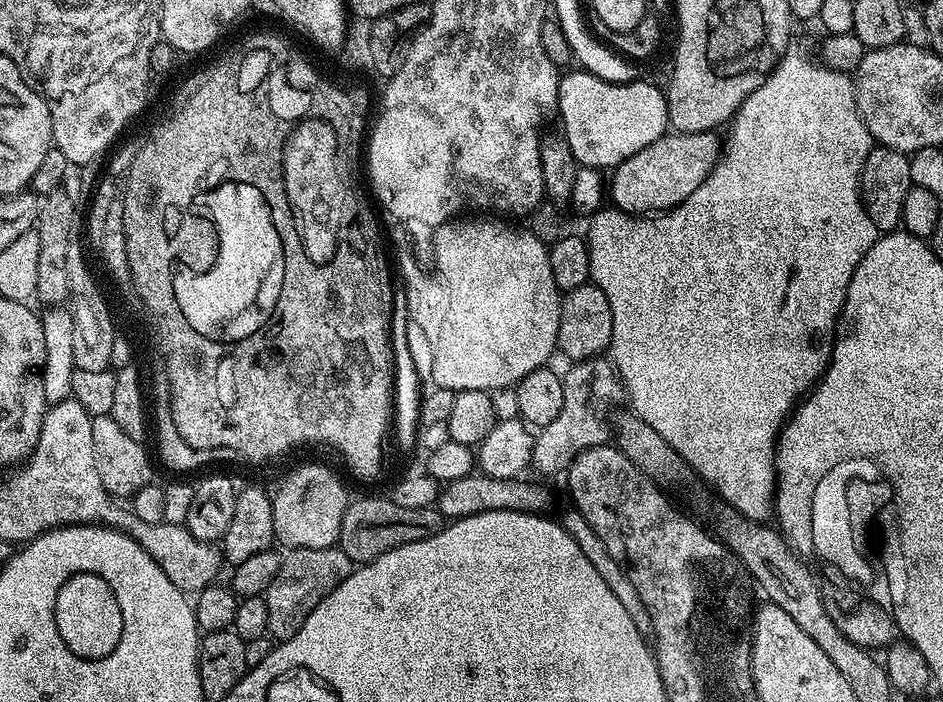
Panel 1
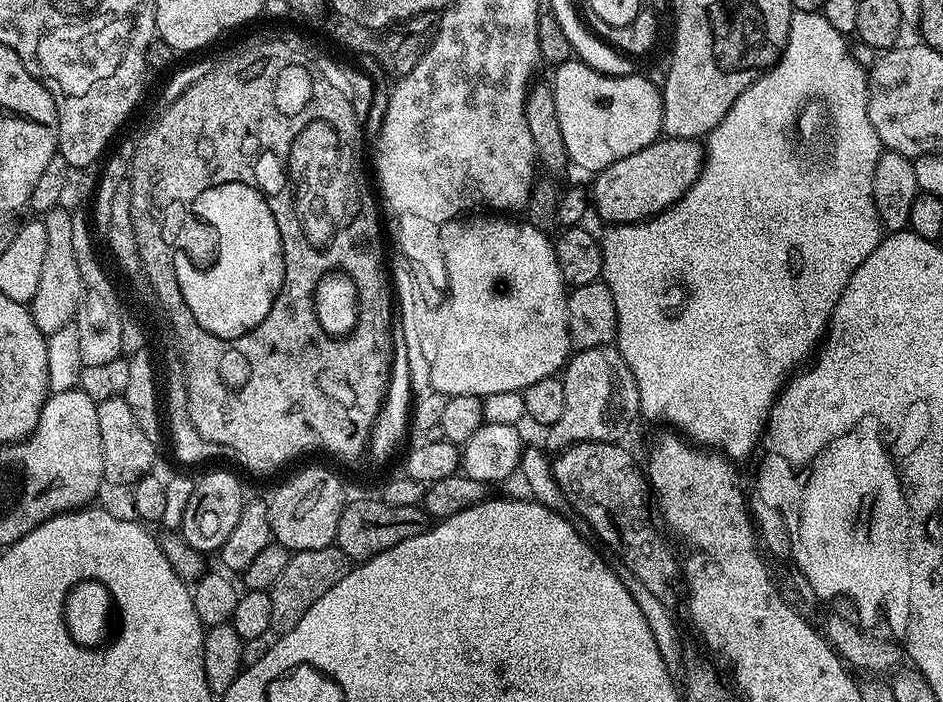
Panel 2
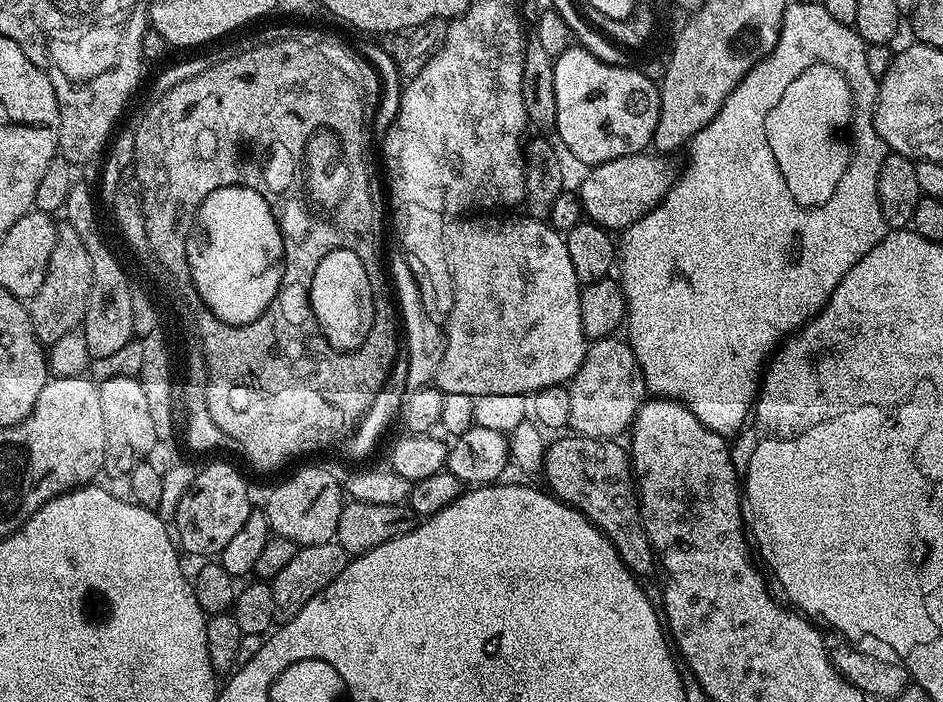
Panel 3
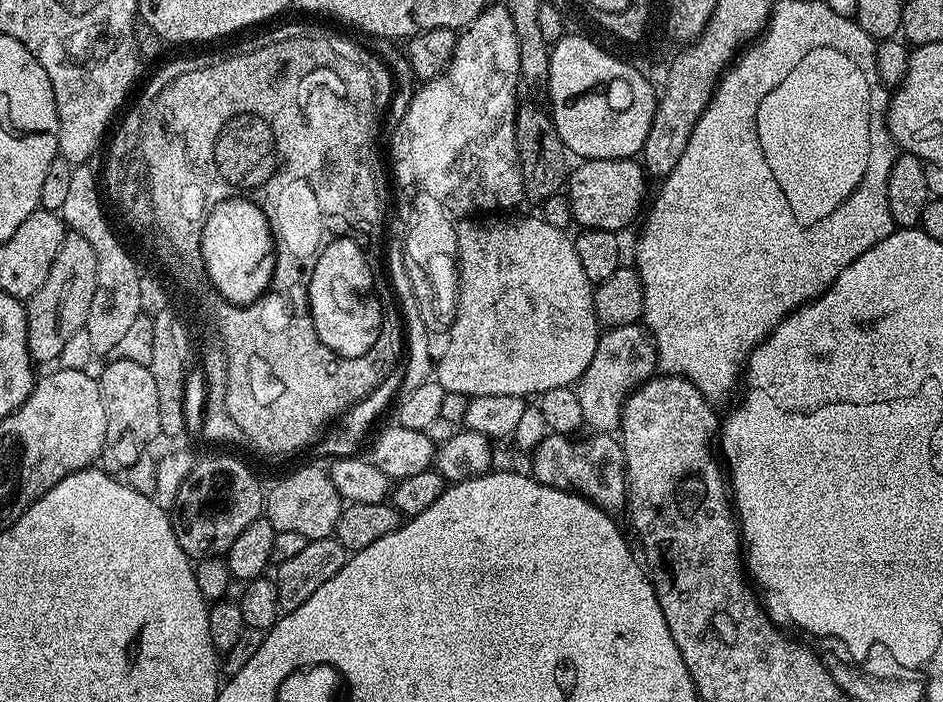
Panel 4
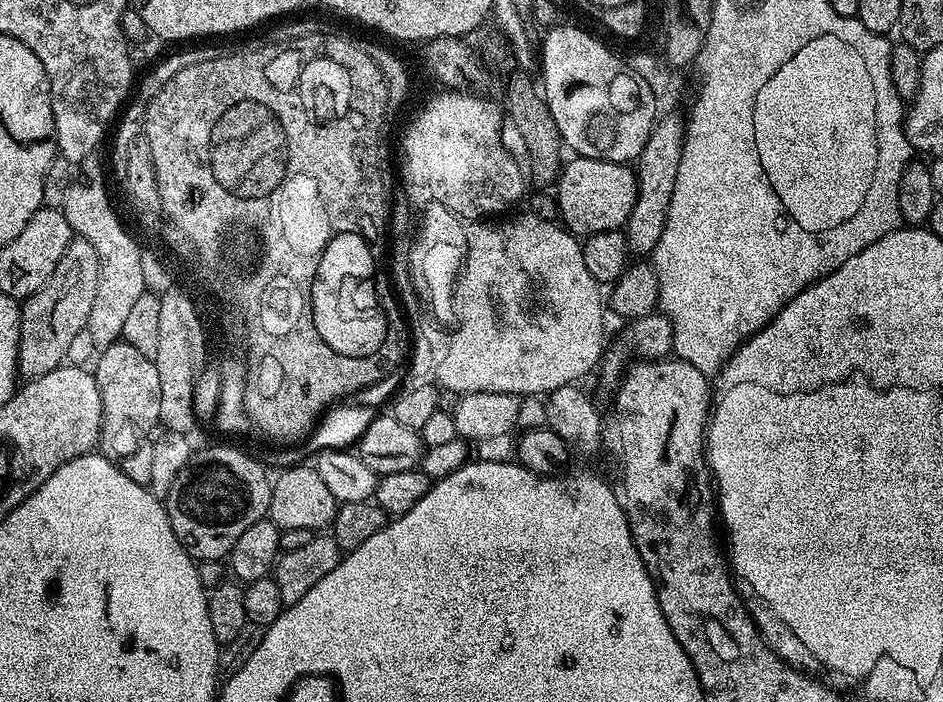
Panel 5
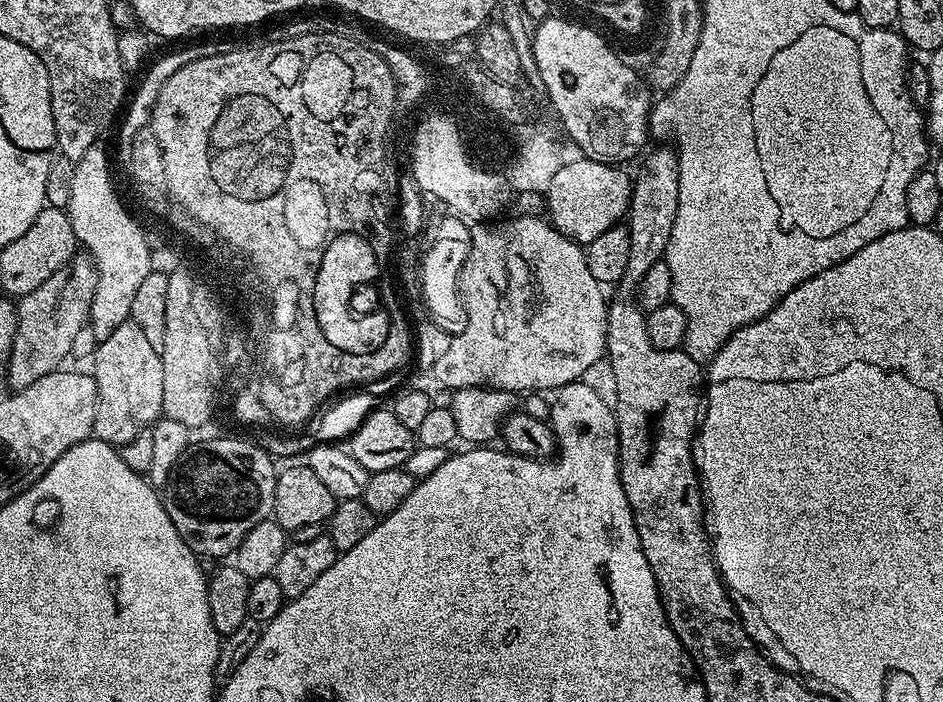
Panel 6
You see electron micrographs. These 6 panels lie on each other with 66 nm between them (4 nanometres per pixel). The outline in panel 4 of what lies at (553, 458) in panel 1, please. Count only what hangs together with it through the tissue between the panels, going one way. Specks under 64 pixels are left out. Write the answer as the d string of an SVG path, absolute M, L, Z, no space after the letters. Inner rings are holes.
M635 323L601 331L600 341L594 350L594 358L590 358L590 366L586 366L586 370L574 385L578 394L578 402L582 402L584 424L600 434L608 434L619 429L620 415L624 409L624 403L628 401L628 396L636 391L641 382L649 379L657 368L656 346L652 342L652 333L647 328Z

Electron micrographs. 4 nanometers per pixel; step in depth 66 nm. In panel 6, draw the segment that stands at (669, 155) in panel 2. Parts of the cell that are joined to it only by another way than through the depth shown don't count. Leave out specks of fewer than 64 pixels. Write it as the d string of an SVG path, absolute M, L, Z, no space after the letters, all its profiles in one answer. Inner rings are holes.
M572 158L562 164L550 182L546 193L548 201L546 216L552 227L558 229L566 238L570 238L578 245L587 246L590 242L594 242L594 238L598 238L598 234L606 234L606 230L617 227L627 217L628 203L632 197L632 180L624 173L623 167L587 158L579 159Z

